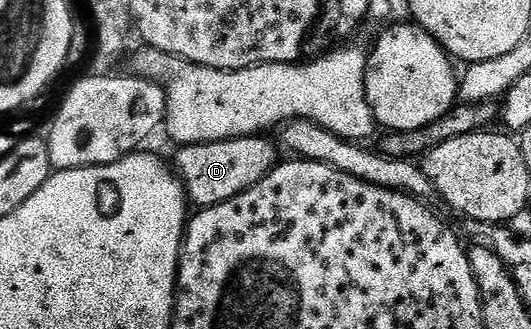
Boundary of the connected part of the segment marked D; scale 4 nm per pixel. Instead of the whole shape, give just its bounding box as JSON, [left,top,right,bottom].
[172,134,280,210]

